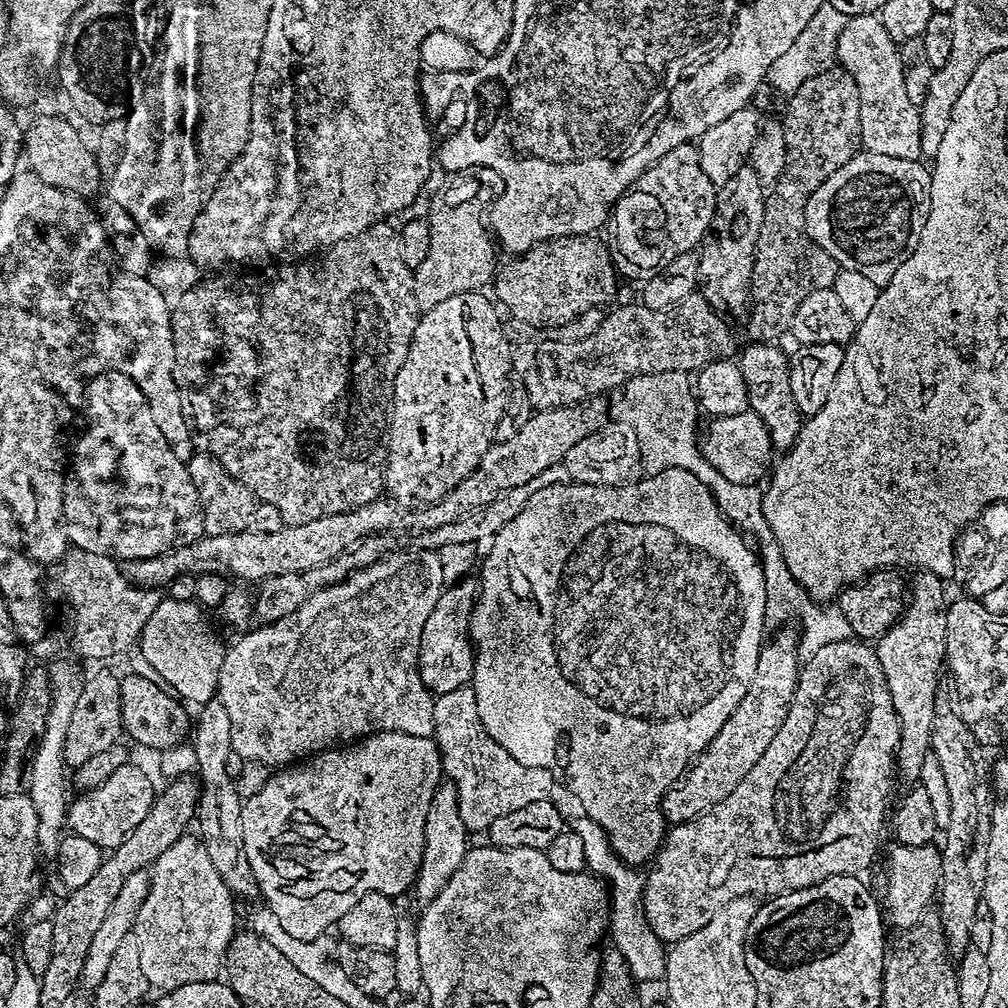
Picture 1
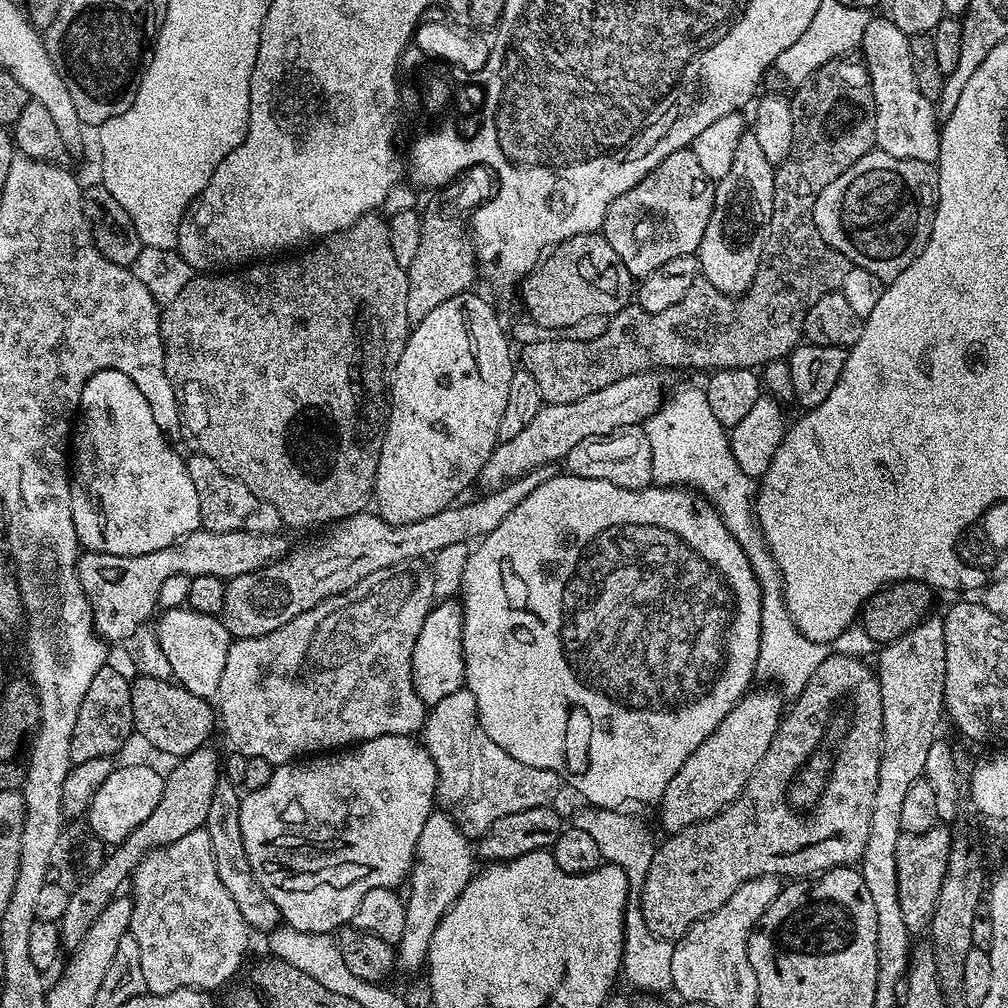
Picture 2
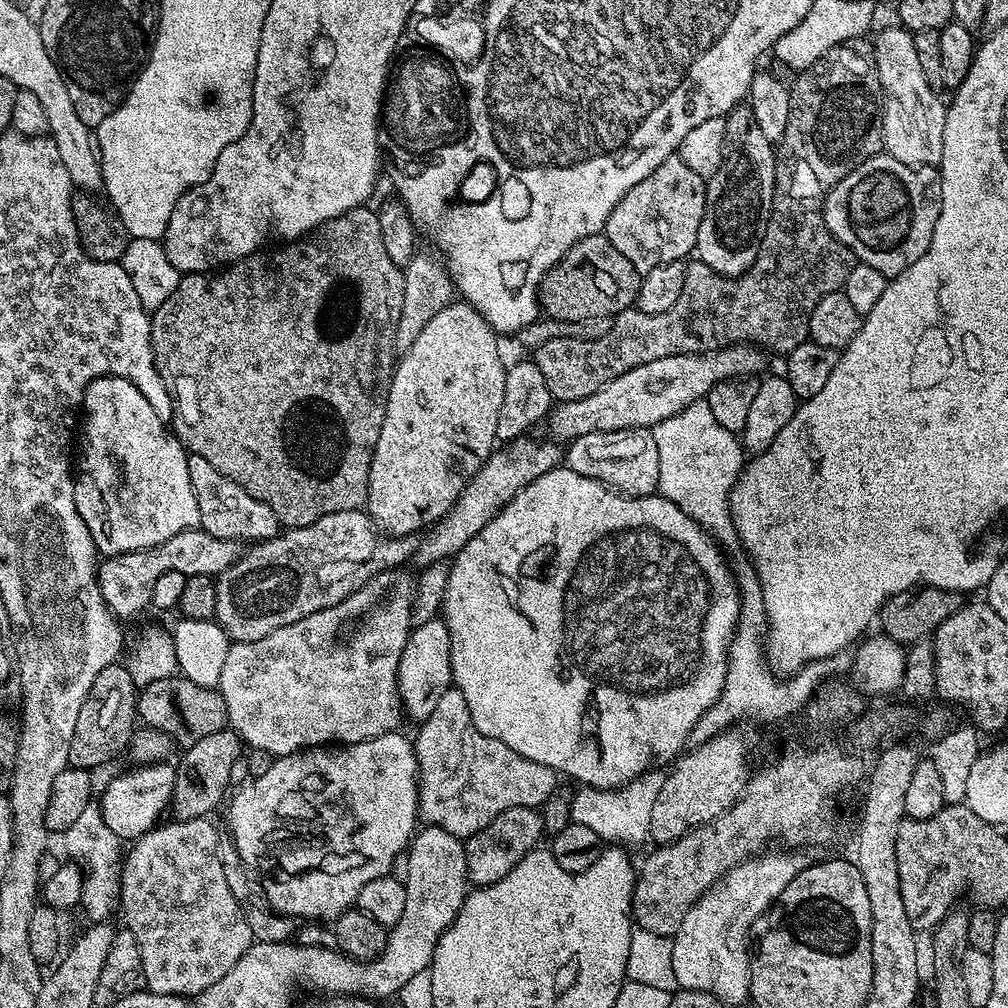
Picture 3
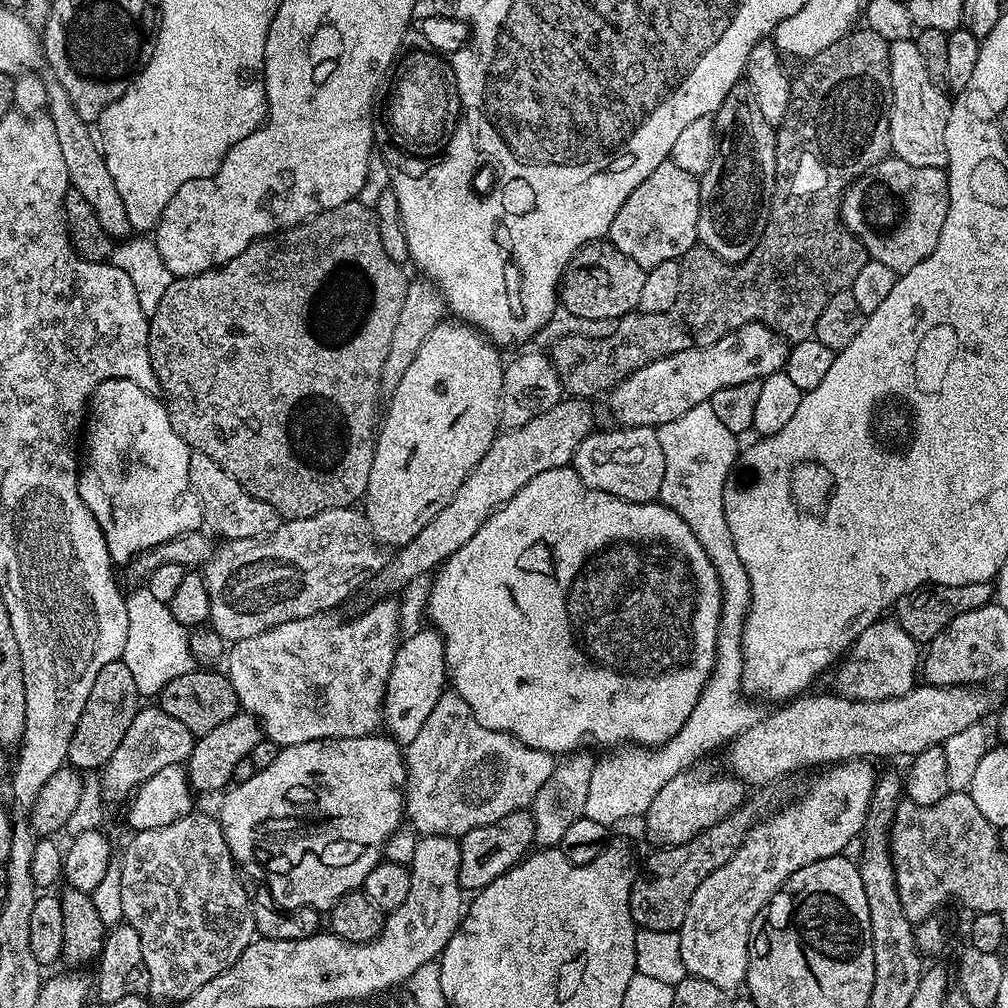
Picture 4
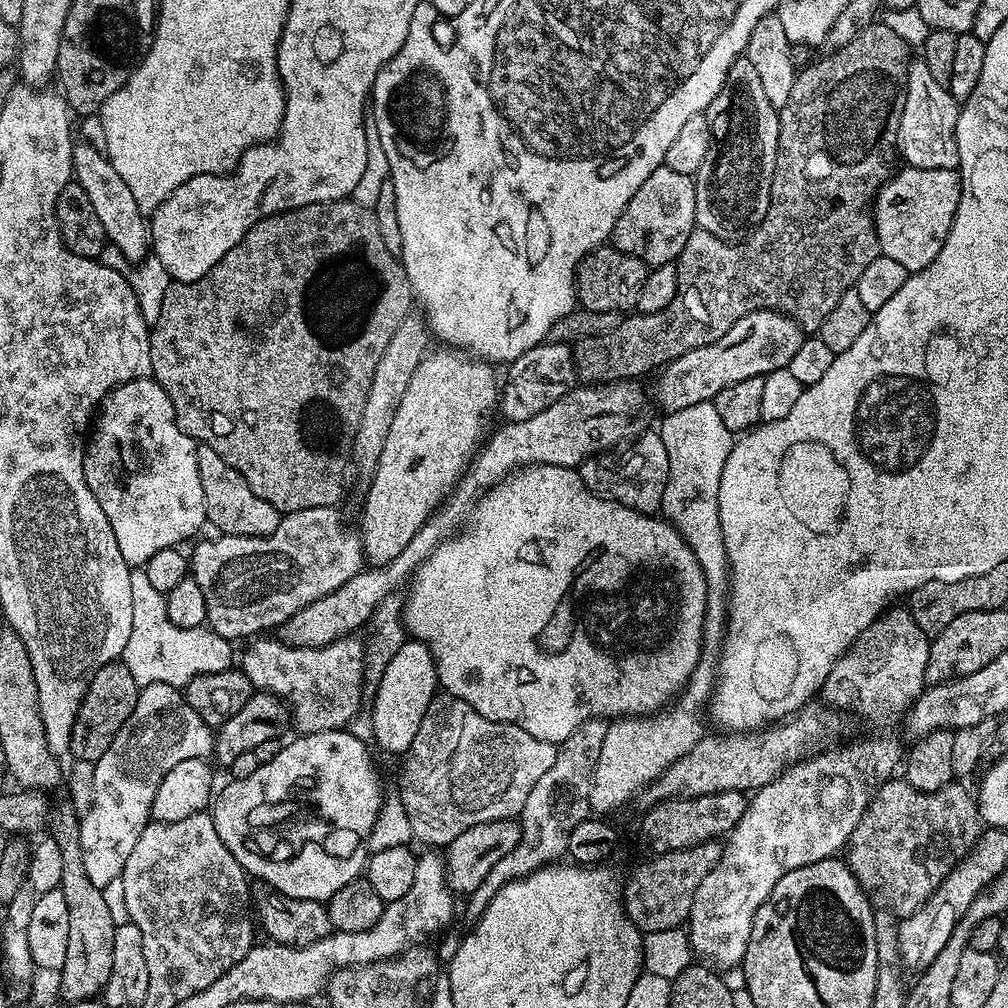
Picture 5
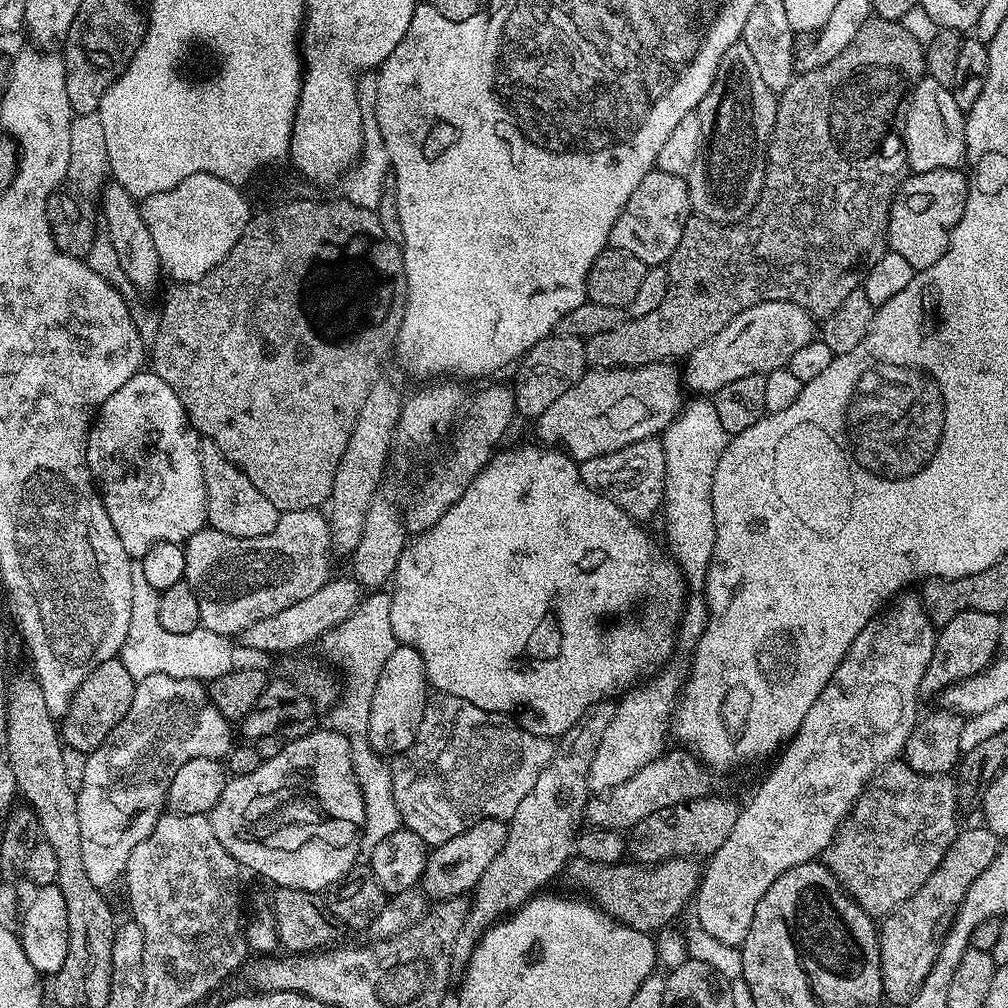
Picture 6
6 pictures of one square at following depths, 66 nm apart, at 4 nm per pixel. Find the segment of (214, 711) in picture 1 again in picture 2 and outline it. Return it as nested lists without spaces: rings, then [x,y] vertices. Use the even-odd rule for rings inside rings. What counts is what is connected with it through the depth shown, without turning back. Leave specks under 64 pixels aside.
[[[221,779],[214,790],[214,798],[210,802],[210,810],[206,814],[203,830],[210,834],[210,850],[214,854],[214,866],[218,870],[218,878],[222,878],[222,886],[226,886],[226,894],[234,898],[234,906],[238,906],[238,914],[248,923],[249,929],[256,928],[263,934],[271,933],[281,923],[280,908],[262,890],[256,880],[246,854],[246,846],[242,842],[242,820],[240,818],[240,802],[242,799],[237,785],[229,780]]]

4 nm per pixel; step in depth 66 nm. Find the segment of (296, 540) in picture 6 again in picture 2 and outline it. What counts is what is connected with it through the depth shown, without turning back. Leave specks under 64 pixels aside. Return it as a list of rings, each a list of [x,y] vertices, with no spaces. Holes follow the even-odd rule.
[[[543,464],[519,480],[509,480],[498,490],[480,494],[477,500],[469,504],[457,503],[438,514],[430,514],[430,518],[422,522],[387,524],[379,514],[368,510],[348,516],[329,527],[321,540],[305,548],[293,547],[281,560],[248,574],[238,574],[227,581],[224,586],[226,602],[222,621],[232,638],[245,640],[270,634],[270,630],[286,626],[286,622],[298,618],[298,614],[306,614],[306,610],[318,606],[326,598],[350,590],[362,582],[362,578],[378,570],[386,570],[386,566],[431,558],[438,550],[446,550],[446,546],[468,544],[489,536],[494,529],[502,526],[502,518],[506,518],[506,514],[510,514],[510,510],[514,510],[514,506],[518,506],[518,502],[522,502],[530,490],[538,490],[542,482],[557,475],[553,465]]]

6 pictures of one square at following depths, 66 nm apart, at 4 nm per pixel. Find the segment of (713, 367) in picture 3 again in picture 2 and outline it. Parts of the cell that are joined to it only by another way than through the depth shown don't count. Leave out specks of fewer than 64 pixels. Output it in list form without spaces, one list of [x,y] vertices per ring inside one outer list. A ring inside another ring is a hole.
[[[656,370],[630,374],[626,378],[618,378],[618,382],[610,382],[610,386],[602,386],[602,390],[594,390],[594,394],[586,394],[586,398],[578,398],[578,402],[545,404],[519,434],[497,443],[486,466],[482,466],[479,487],[484,487],[481,489],[485,493],[493,492],[509,480],[519,480],[543,464],[555,465],[556,460],[563,461],[570,450],[574,450],[574,446],[586,438],[605,436],[620,428],[643,425],[666,399],[664,380],[660,376],[663,375]]]

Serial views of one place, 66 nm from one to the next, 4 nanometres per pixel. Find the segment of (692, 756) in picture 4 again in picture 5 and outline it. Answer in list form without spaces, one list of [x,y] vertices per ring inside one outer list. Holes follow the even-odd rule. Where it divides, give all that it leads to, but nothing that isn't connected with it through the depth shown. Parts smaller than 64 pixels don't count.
[[[711,400],[669,412],[663,418],[665,420],[658,425],[658,431],[670,462],[670,474],[660,499],[663,519],[674,525],[678,534],[682,534],[704,572],[727,573],[728,555],[722,538],[722,522],[718,522],[718,482],[722,478],[726,458],[730,458],[734,434],[726,430]],[[697,670],[692,673],[691,680],[676,702],[680,704],[673,703],[659,714],[625,716],[609,723],[606,739],[602,741],[602,751],[598,754],[598,766],[594,766],[590,790],[590,809],[593,813],[608,814],[604,812],[622,807],[632,795],[633,799],[643,792],[702,739],[706,729],[700,721],[700,712],[702,716],[702,706],[709,703],[713,687],[713,673]]]

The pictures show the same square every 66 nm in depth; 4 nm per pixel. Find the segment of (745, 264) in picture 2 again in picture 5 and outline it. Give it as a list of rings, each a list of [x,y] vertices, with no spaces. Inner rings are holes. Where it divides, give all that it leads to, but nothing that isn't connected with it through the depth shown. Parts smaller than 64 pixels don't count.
[[[747,55],[739,56],[730,66],[726,74],[726,82],[722,82],[722,90],[714,94],[714,102],[710,102],[707,113],[710,126],[710,146],[706,150],[706,158],[696,171],[696,226],[714,234],[714,238],[725,242],[740,242],[766,218],[770,208],[770,186],[774,178],[776,151],[780,149],[778,134],[780,133],[780,113],[766,99],[762,91],[762,81],[758,78],[754,66]]]

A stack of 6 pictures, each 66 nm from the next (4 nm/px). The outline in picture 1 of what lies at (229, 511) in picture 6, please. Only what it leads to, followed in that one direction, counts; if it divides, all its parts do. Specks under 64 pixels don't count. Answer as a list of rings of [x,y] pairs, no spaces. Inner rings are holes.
[[[197,451],[186,462],[190,482],[194,482],[194,490],[198,490],[200,503],[200,519],[203,535],[238,534],[239,532],[269,532],[285,527],[284,519],[270,506],[270,502],[262,502],[242,482],[234,479],[214,457],[207,452]]]

